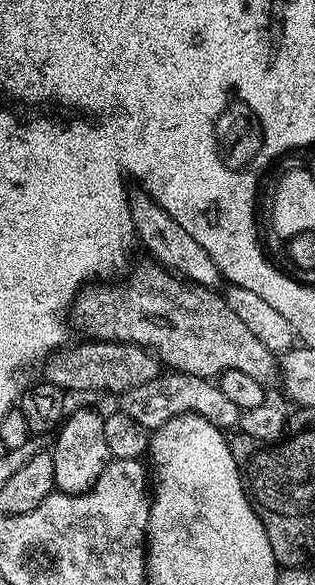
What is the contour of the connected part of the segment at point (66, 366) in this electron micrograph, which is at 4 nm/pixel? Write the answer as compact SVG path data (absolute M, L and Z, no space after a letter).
M112 340L86 343L90 344L78 344L75 348L66 346L55 351L45 361L45 379L70 394L90 392L93 388L98 392L121 394L160 375L160 361L149 348L141 348L139 344L120 344Z

